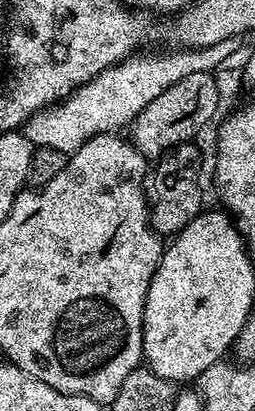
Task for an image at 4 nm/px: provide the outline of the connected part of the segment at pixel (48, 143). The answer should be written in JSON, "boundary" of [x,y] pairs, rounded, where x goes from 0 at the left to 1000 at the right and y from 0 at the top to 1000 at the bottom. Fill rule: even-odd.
{"boundary":[[[878,97],[843,114],[671,122],[678,127],[663,131],[624,131],[616,136],[529,131],[486,151],[447,156],[420,170],[396,173],[357,200],[322,204],[255,243],[196,255],[161,273],[141,273],[86,309],[82,319],[133,350],[133,358],[216,360],[216,365],[239,365],[267,380],[282,377],[302,370],[310,355],[325,355],[333,345],[384,331],[388,324],[443,326],[478,319],[475,311],[482,309],[494,314],[506,304],[518,304],[525,287],[573,265],[588,248],[624,238],[643,219],[663,217],[706,192],[733,190],[745,180],[847,173],[851,163],[910,131],[914,114],[922,114],[918,100]]]}

